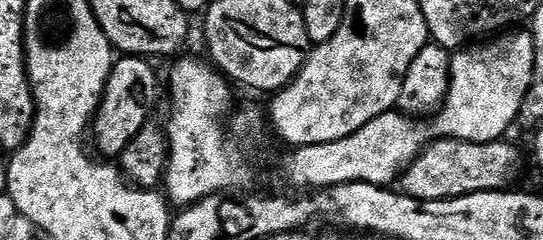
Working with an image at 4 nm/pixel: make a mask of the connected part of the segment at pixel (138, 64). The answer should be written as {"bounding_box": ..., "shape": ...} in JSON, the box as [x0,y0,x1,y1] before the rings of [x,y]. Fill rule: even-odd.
{"bounding_box":[93,56,159,159],"shape":[[[123,56],[112,65],[111,75],[103,89],[103,98],[93,119],[95,146],[104,159],[118,159],[119,154],[125,152],[129,140],[133,140],[133,136],[137,136],[137,132],[141,132],[141,128],[152,121],[151,109],[159,98],[159,78],[151,66],[154,65],[142,56]]]}

